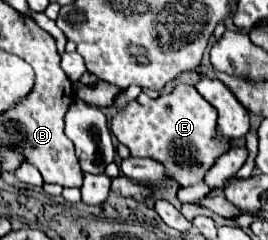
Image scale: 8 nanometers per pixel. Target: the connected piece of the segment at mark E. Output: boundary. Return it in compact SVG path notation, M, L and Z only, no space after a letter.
M177 84L171 94L155 100L147 94L139 94L125 106L125 110L117 110L111 120L111 132L131 150L131 156L155 158L161 162L165 174L169 174L181 188L203 182L215 160L231 148L231 142L217 134L217 110L187 84Z

